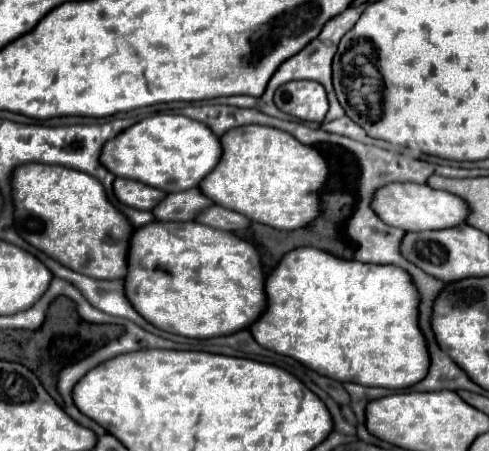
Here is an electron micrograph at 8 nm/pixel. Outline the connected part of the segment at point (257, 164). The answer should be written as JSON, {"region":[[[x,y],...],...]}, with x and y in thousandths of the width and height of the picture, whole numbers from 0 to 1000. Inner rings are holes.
{"region":[[[524,275],[470,288],[466,297],[454,302],[454,324],[458,341],[446,364],[446,377],[434,377],[434,386],[425,386],[425,395],[417,395],[417,404],[409,408],[409,417],[425,430],[425,439],[438,443],[438,452],[491,470],[519,492],[548,497],[569,510],[622,506],[658,475],[654,421],[663,417],[675,390],[675,368],[646,328],[609,315],[597,297],[581,288]]]}

